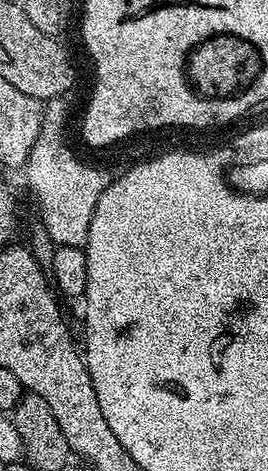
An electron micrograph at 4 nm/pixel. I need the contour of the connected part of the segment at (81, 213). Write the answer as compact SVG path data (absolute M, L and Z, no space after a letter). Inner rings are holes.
M62 99L46 101L43 121L36 144L32 146L25 165L27 184L43 211L43 228L52 240L52 245L64 248L83 248L87 243L89 226L101 194L107 188L108 177L103 177L99 168L78 160L67 145L67 116L63 113Z

